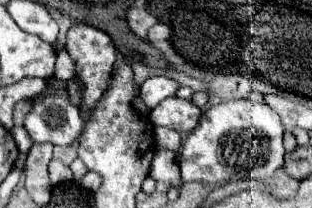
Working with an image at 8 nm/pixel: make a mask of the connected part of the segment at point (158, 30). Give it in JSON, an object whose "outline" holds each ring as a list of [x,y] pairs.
{"outline":[[[157,23],[149,29],[149,41],[155,43],[155,41],[170,40],[172,36],[172,30],[169,25],[163,25],[163,23]]]}

